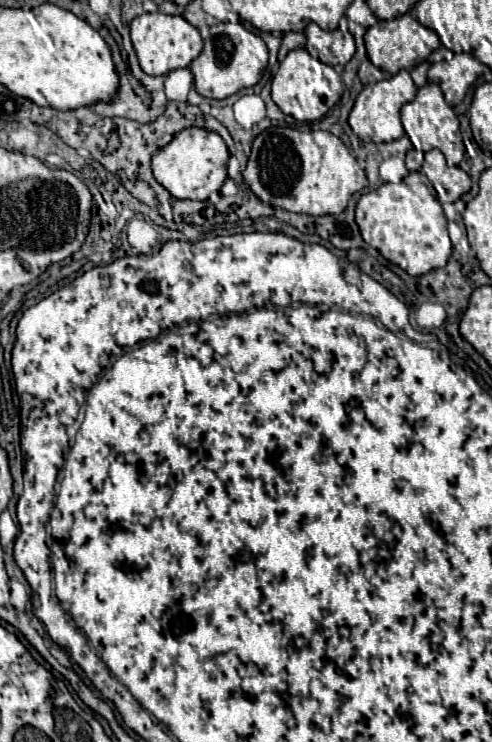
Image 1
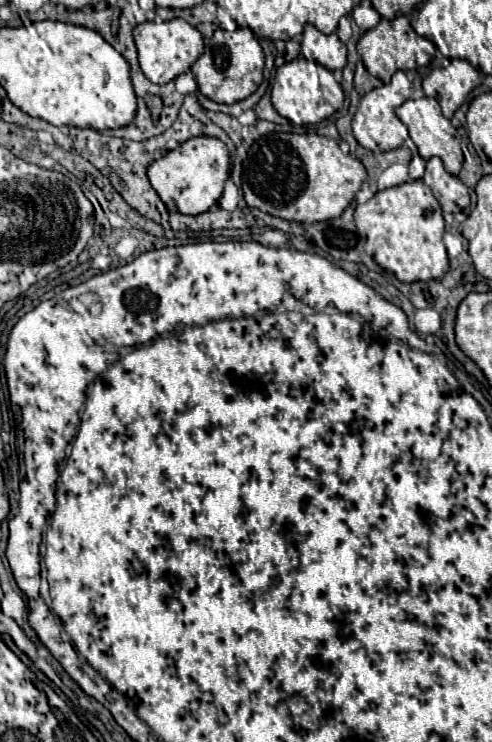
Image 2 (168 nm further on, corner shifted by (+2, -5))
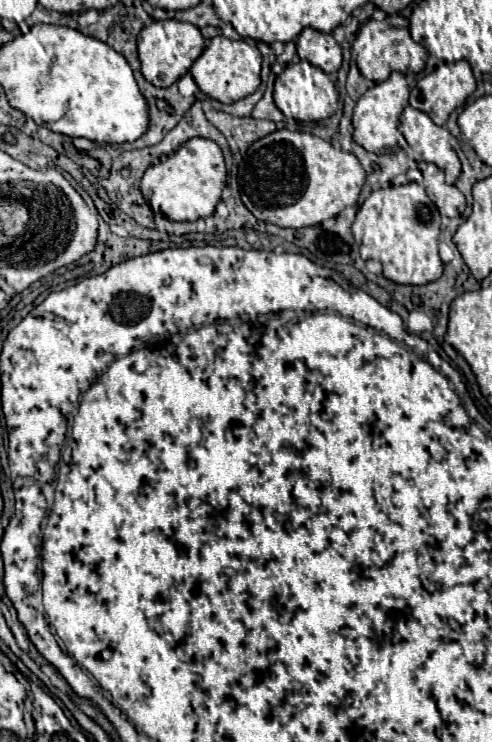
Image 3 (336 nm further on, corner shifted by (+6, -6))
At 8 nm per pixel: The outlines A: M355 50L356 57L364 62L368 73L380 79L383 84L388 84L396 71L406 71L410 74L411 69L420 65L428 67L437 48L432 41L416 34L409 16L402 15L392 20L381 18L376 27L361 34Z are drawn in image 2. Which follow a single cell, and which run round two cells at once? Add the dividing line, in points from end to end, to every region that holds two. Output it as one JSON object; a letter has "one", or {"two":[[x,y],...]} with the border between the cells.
{"A":"one"}

